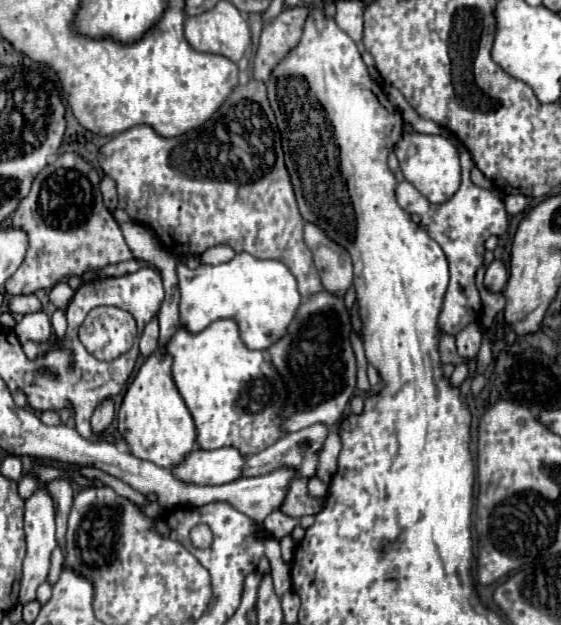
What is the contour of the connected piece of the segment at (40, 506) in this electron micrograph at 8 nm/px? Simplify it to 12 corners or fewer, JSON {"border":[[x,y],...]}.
{"border":[[47,490],[25,500],[19,602],[35,600],[47,580],[55,506]]}

